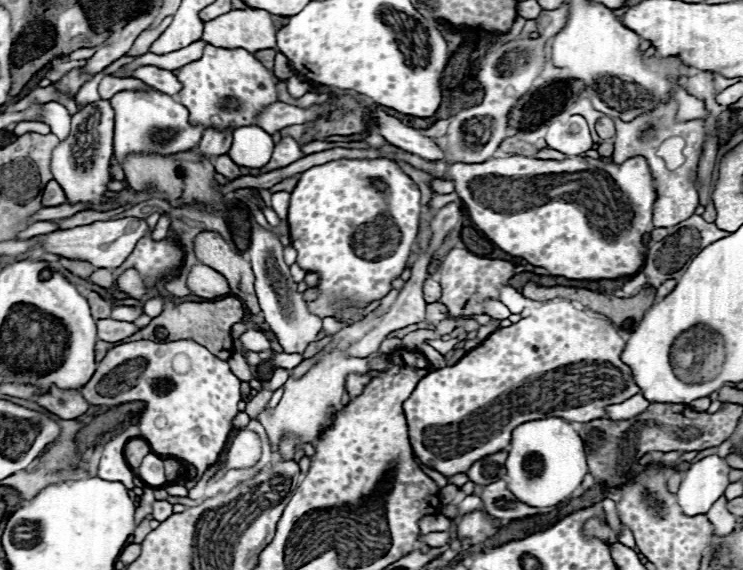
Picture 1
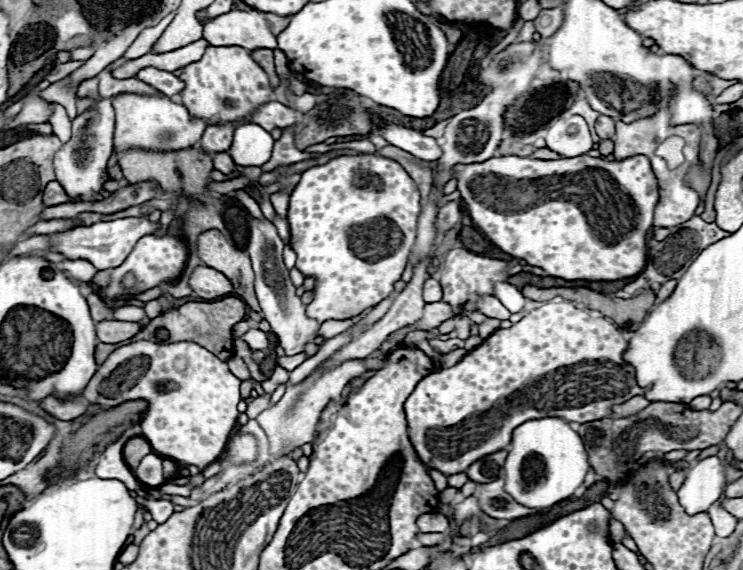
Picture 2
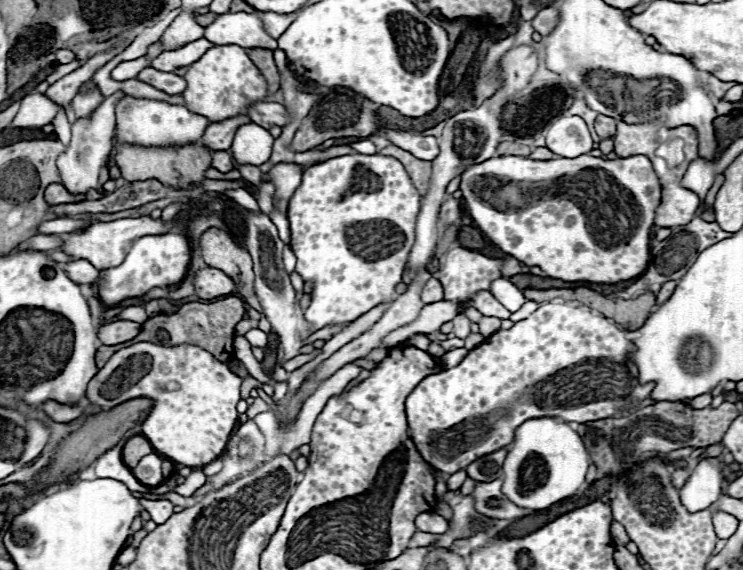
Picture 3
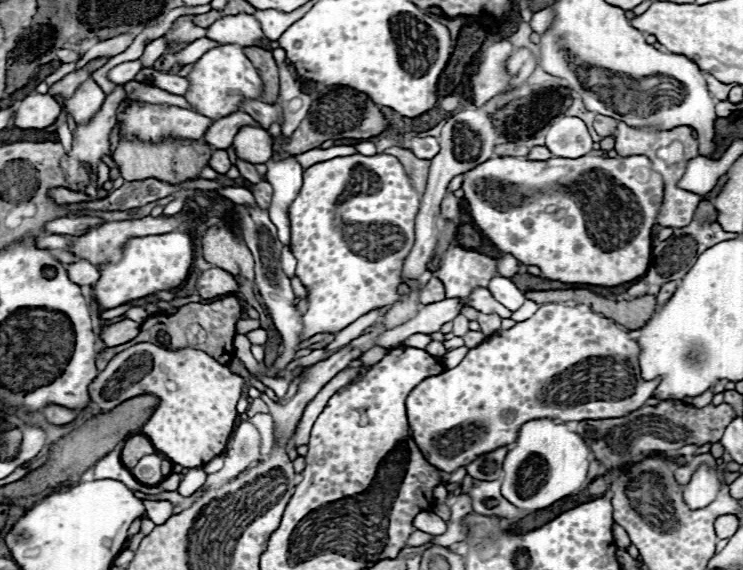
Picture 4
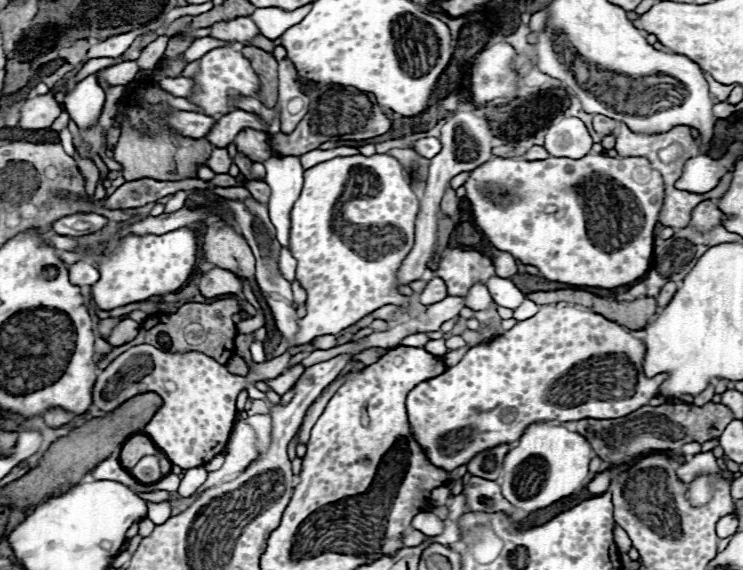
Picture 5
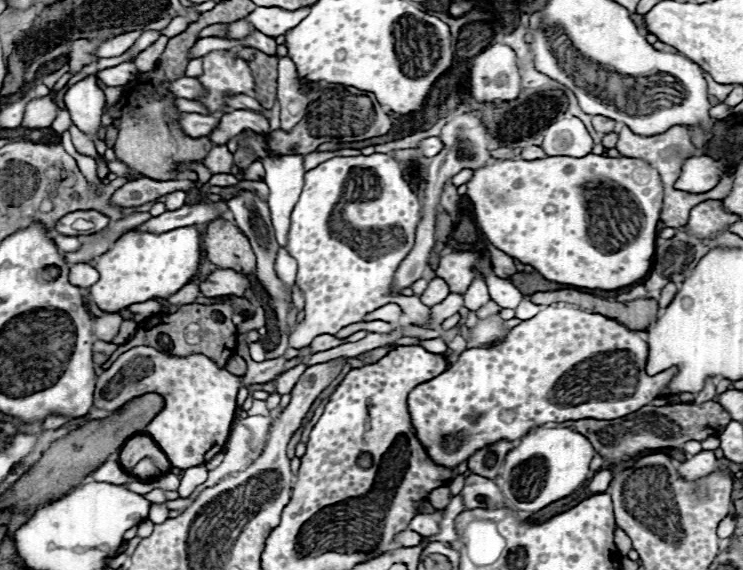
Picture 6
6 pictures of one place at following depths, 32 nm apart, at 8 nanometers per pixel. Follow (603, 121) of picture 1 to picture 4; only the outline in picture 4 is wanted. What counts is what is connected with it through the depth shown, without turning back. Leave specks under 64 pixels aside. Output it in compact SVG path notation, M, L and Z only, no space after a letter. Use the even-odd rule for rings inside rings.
M596 116L596 120L594 120L594 130L602 136L602 138L606 138L606 136L612 136L614 132L616 132L616 120L612 120L612 118L608 118L608 116Z

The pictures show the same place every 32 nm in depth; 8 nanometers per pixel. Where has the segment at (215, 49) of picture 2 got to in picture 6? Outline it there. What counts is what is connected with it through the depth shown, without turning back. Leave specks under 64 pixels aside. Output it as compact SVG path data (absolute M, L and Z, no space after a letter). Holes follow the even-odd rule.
M214 50L202 58L202 76L198 82L206 90L204 96L194 98L204 104L210 114L226 112L228 106L224 102L226 96L236 94L254 94L254 76L246 60L242 60L236 50Z

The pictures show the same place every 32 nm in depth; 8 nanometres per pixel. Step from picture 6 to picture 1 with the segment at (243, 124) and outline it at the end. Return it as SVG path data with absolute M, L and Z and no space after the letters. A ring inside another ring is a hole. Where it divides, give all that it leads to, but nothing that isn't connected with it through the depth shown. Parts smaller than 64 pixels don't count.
M208 128L208 130L204 130L204 136L198 144L198 152L200 152L200 156L208 156L208 158L222 156L222 154L228 154L230 144L232 144L230 132L218 132L214 128Z

